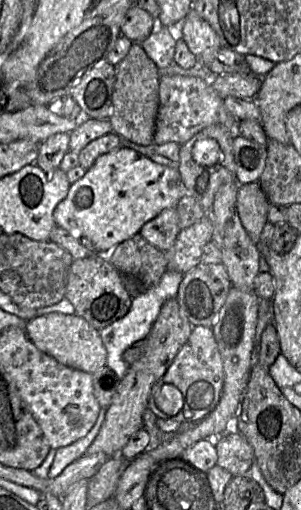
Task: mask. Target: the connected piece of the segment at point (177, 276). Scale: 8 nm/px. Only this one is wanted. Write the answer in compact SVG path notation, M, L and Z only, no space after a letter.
M167 270L161 277L157 286L145 289L143 293L133 297L129 311L122 318L99 331L107 351L106 366L115 372L119 380L125 376L129 367L122 358L123 352L134 342L143 340L147 337L163 303L168 299L176 298L178 286L182 278L182 273L174 270Z

